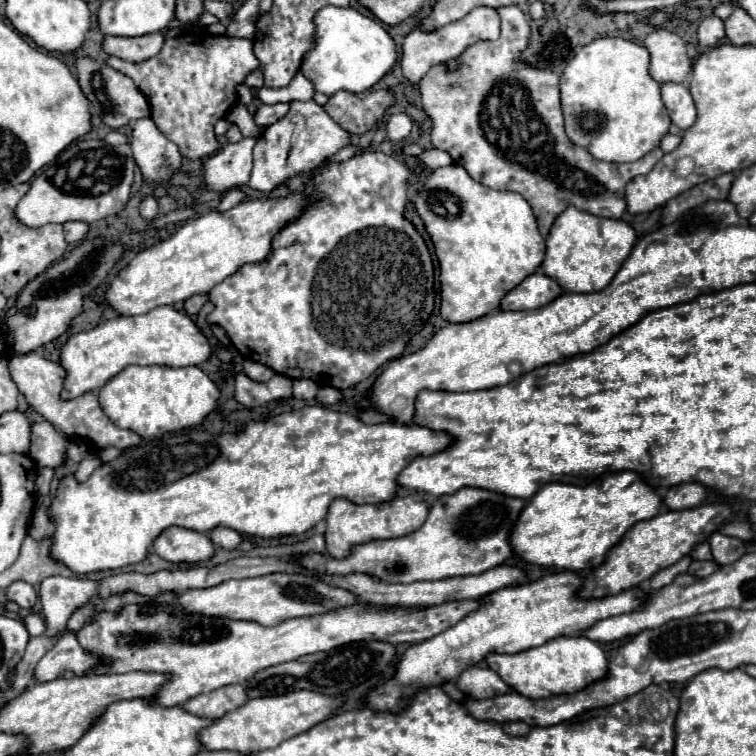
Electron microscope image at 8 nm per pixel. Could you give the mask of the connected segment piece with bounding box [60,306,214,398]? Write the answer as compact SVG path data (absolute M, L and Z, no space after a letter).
M158 306L140 316L118 316L102 322L94 330L70 336L62 346L60 364L68 372L62 398L76 398L84 392L100 390L130 364L158 364L168 368L198 366L206 362L212 352L208 338L196 322L172 306Z

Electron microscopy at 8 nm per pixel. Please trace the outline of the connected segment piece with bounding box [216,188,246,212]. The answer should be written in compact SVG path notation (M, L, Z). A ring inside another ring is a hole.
M232 188L232 190L226 192L226 196L222 198L222 202L220 202L220 206L218 206L216 210L218 210L218 212L230 210L230 208L234 208L236 204L240 204L244 198L246 198L246 194L244 194L240 188Z

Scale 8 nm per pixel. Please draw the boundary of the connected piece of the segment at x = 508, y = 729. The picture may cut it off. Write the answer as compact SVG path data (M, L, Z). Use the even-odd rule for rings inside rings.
M508 722L502 726L506 734L510 736L526 736L530 732L530 726L526 722Z

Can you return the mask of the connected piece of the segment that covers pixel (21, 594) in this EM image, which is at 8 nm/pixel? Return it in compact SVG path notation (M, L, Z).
M14 582L14 584L10 584L10 586L6 588L6 596L8 596L8 600L16 602L20 608L28 608L28 610L30 610L30 608L36 604L36 600L38 600L36 590L34 590L28 582Z

